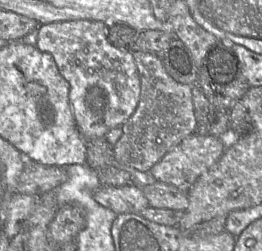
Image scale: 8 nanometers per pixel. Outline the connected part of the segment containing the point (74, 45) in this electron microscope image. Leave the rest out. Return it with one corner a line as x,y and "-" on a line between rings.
74,20
39,25
36,47
52,55
60,74
69,83
69,102
83,139
105,137
111,129
122,126
136,110
140,78
133,52
114,47
107,38
107,25
103,22

